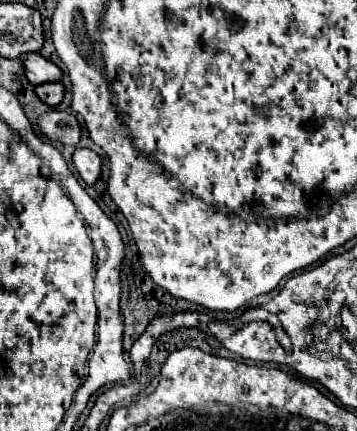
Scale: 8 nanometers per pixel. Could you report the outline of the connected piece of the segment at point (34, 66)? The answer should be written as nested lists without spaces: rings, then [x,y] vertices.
[[[26,54],[24,56],[24,74],[30,84],[38,86],[42,82],[58,82],[62,78],[62,72],[56,64],[42,58],[40,54]]]

